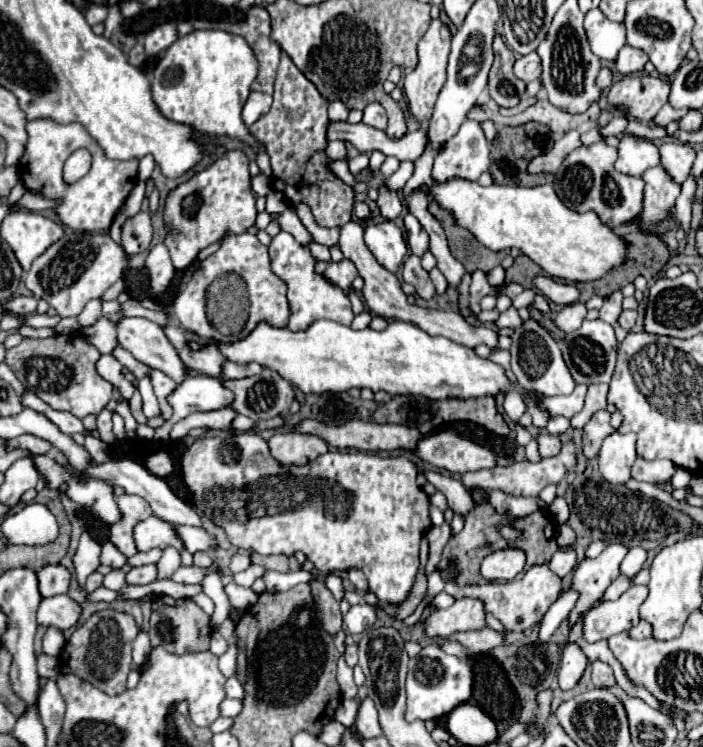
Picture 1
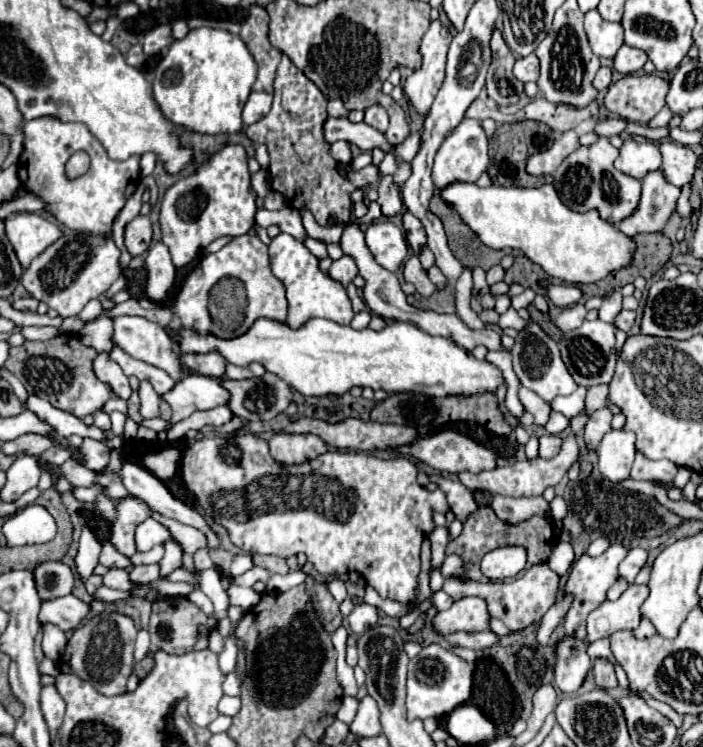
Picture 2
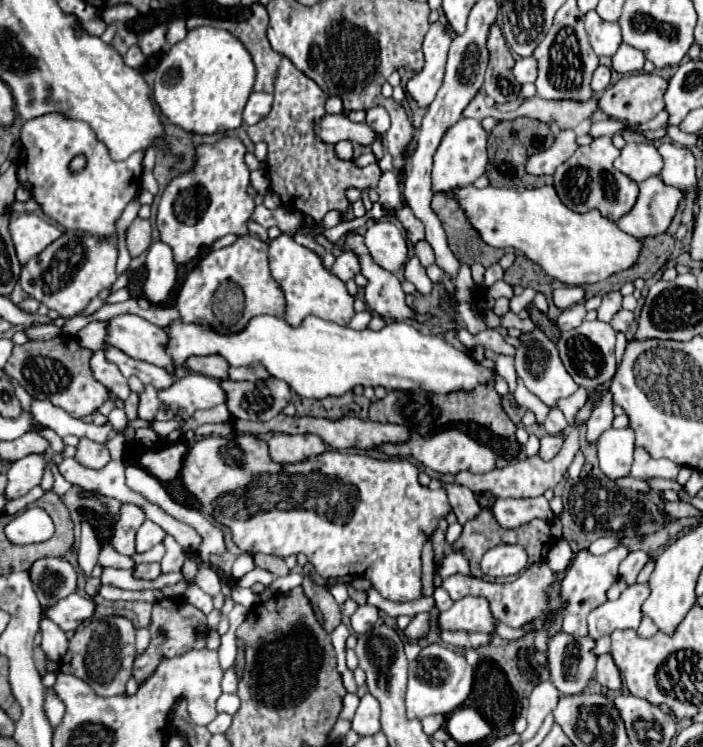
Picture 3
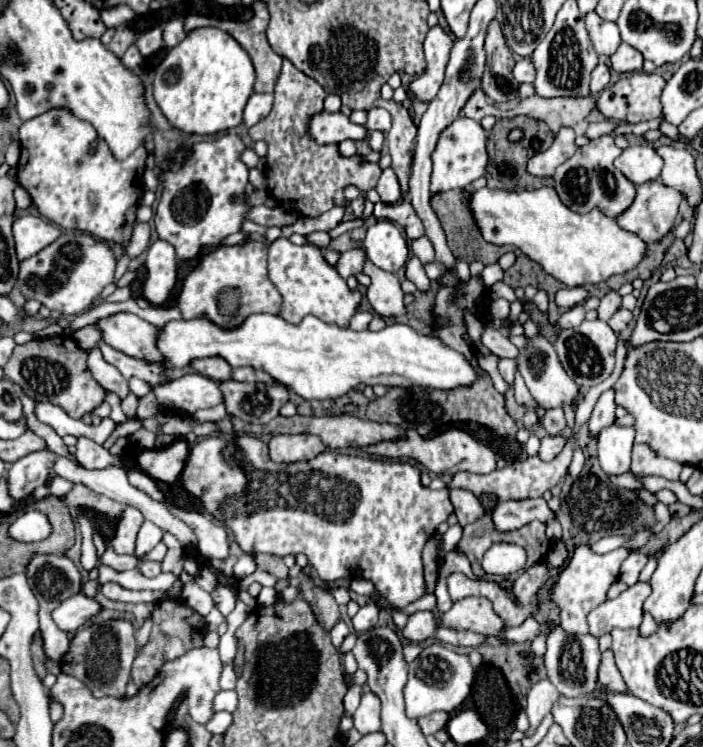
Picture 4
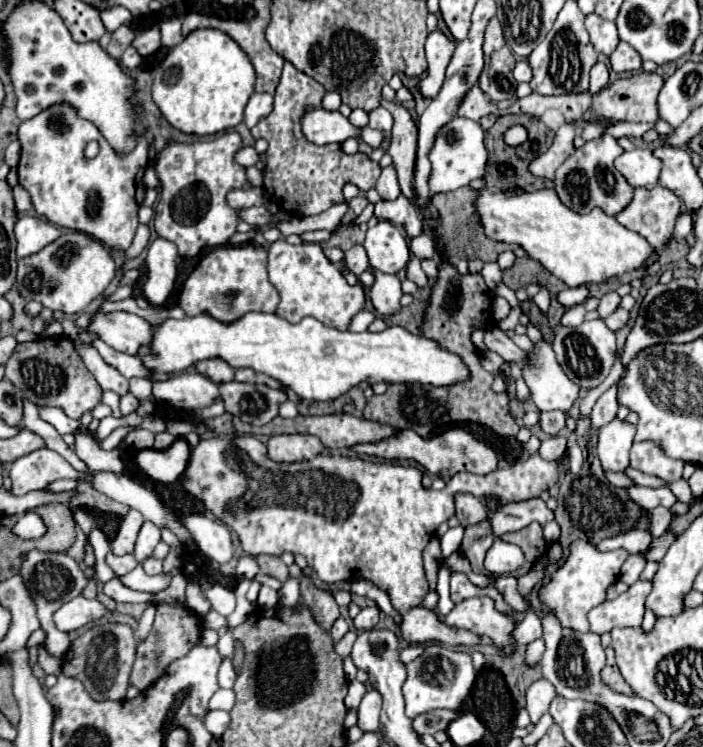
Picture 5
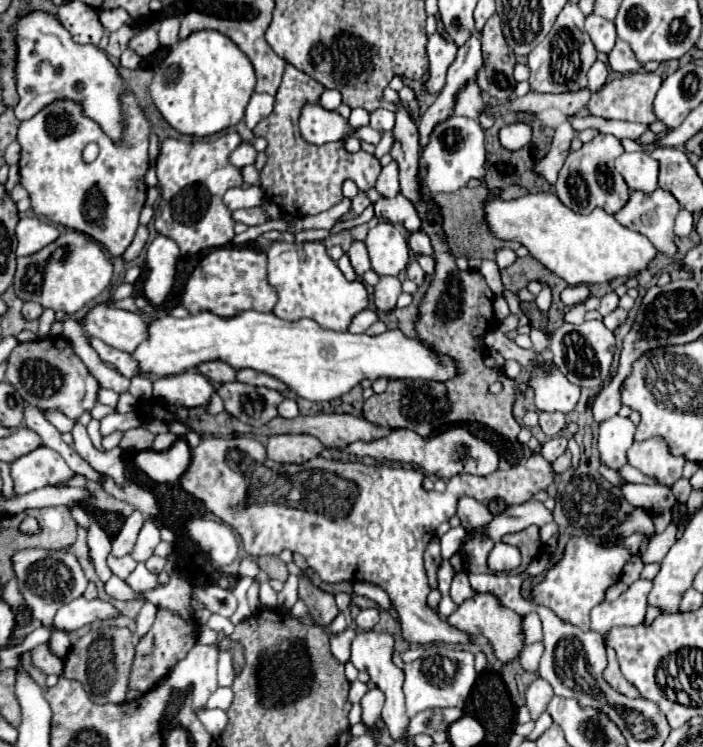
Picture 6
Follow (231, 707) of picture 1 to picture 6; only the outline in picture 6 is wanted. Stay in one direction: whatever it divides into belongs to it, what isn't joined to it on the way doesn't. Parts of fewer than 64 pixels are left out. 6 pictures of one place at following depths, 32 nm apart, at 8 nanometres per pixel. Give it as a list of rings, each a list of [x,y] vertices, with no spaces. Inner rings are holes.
[[[218,688],[206,702],[206,708],[222,708],[226,710],[232,702],[232,690],[230,688]]]

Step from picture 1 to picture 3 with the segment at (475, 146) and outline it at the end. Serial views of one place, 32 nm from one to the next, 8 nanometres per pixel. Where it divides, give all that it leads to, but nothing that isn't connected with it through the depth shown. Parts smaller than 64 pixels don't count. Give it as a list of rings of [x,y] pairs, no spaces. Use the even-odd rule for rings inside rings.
[[[460,118],[456,126],[450,126],[434,154],[434,170],[432,170],[432,190],[448,192],[456,186],[470,186],[476,178],[486,172],[488,154],[486,154],[486,132],[478,120]]]

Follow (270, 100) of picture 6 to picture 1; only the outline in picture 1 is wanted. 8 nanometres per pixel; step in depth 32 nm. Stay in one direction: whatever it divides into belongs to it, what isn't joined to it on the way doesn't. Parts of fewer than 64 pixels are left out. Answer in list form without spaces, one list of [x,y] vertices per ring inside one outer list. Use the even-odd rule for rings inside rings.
[[[250,92],[244,110],[242,110],[242,120],[246,126],[252,126],[260,116],[264,116],[272,106],[272,96],[264,92]]]

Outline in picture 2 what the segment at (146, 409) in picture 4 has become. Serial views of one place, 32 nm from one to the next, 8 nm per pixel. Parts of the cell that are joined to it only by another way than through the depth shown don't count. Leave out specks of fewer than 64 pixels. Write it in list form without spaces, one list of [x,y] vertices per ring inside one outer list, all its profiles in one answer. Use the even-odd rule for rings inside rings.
[[[142,382],[138,394],[140,394],[140,414],[142,414],[142,418],[156,418],[158,416],[160,398],[152,390],[152,384],[150,382]]]

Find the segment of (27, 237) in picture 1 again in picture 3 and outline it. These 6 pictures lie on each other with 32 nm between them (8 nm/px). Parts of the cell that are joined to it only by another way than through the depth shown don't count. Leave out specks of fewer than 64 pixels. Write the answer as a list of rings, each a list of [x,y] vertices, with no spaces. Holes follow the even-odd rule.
[[[40,211],[12,213],[10,232],[20,264],[26,264],[30,258],[40,254],[46,246],[50,246],[56,238],[62,236],[62,230],[40,214]]]

